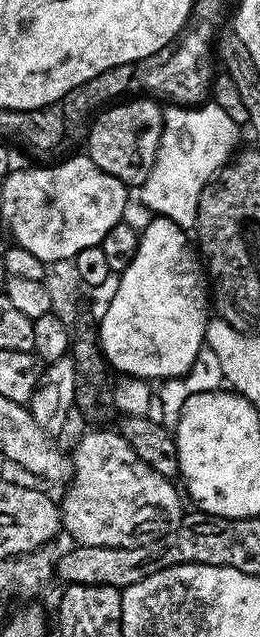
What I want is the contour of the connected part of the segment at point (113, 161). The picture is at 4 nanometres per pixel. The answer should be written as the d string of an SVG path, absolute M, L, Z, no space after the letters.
M139 96L143 97L137 98L136 101L123 99L118 103L108 104L90 122L85 138L85 144L87 144L85 156L93 163L97 163L101 171L121 179L121 183L128 187L134 187L134 185L142 187L145 179L149 179L149 171L153 171L153 163L157 159L157 147L161 143L163 130L164 106L150 96Z

